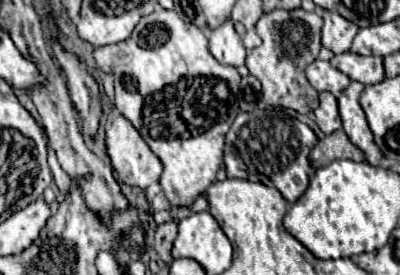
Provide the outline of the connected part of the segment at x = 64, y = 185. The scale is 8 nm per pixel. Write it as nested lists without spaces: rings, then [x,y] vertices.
[[[42,130],[42,134],[47,142],[47,161],[48,165],[50,165],[50,169],[52,169],[52,175],[54,175],[54,183],[56,183],[56,187],[60,189],[62,195],[68,195],[68,193],[70,193],[70,187],[72,187],[72,181],[70,181],[70,177],[62,171],[62,167],[60,167],[60,163],[58,163],[58,159],[56,159],[56,153],[54,153],[54,149],[50,147],[45,130]]]

